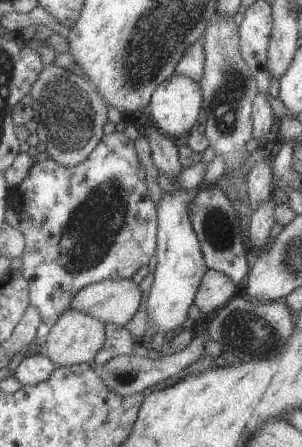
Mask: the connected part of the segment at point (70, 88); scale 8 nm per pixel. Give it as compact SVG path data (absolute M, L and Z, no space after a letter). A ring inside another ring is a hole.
M44 65L29 90L33 98L31 110L37 137L44 142L49 158L63 167L82 162L94 150L102 138L102 126L107 121L107 104L95 86L86 78L70 73L70 69L72 66Z

